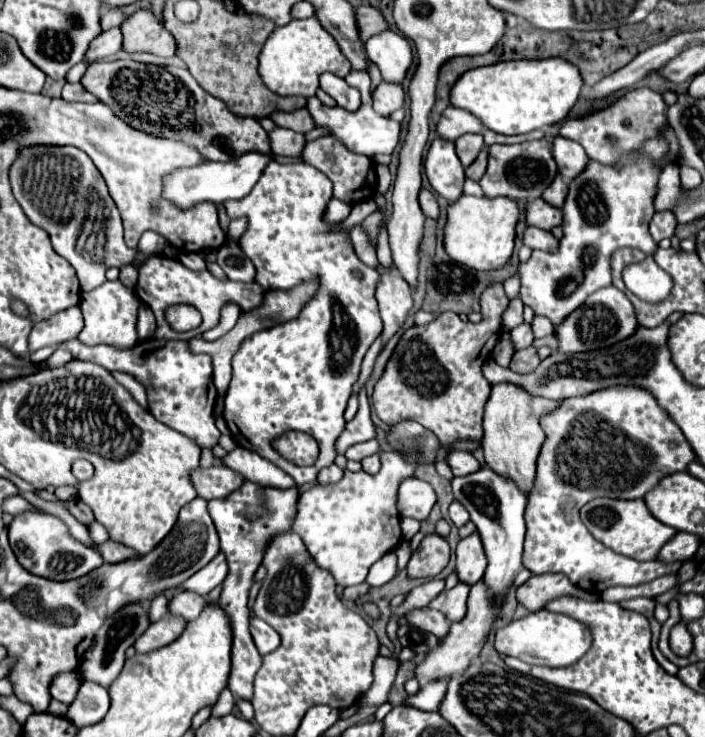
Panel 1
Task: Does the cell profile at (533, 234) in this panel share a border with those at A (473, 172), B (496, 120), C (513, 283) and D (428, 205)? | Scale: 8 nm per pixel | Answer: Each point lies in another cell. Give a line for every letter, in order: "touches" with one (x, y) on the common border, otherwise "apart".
A: apart
B: apart
C: apart
D: apart

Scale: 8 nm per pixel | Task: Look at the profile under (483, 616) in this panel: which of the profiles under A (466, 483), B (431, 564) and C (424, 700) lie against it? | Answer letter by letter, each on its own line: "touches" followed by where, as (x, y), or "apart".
A: touches (490, 592)
B: apart
C: touches (434, 680)

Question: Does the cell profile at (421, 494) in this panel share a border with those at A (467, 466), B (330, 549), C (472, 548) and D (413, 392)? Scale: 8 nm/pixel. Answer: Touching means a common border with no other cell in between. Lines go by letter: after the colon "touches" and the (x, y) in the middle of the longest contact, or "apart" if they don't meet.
A: apart
B: touches (396, 494)
C: apart
D: apart

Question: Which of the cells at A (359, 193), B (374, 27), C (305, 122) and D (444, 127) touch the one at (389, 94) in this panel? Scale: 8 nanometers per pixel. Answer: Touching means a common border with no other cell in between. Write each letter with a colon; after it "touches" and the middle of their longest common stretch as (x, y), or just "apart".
A: apart
B: apart
C: apart
D: apart

